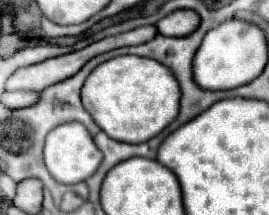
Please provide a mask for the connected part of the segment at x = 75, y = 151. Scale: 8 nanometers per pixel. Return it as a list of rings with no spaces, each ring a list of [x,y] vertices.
[[[63,123],[47,135],[43,157],[45,157],[45,165],[47,165],[47,171],[51,173],[51,177],[59,183],[71,185],[71,183],[79,183],[79,181],[85,181],[87,177],[91,177],[97,171],[103,155],[95,147],[93,137],[81,123]]]

